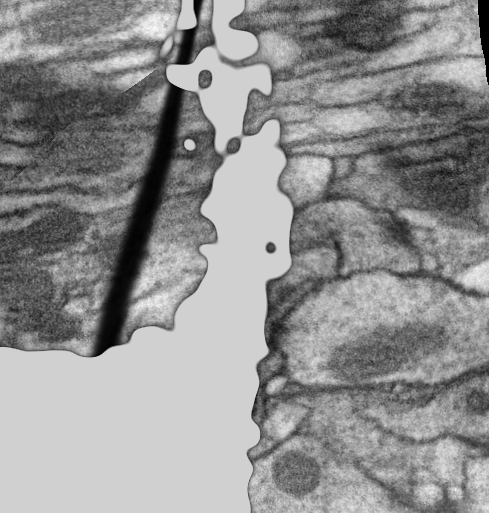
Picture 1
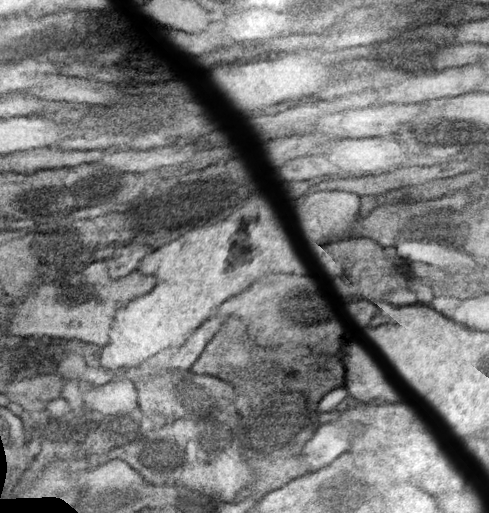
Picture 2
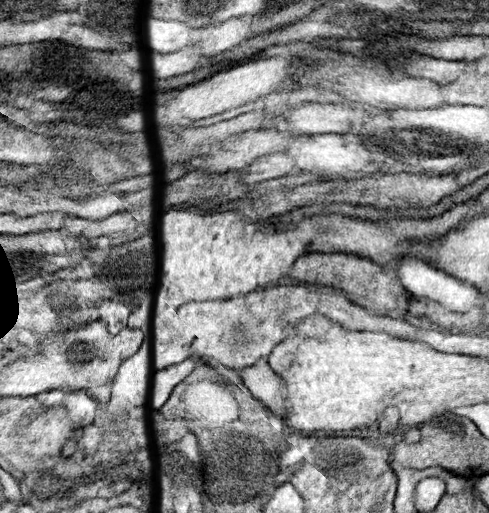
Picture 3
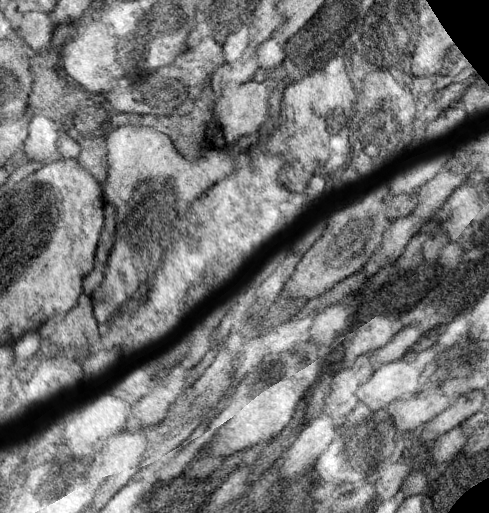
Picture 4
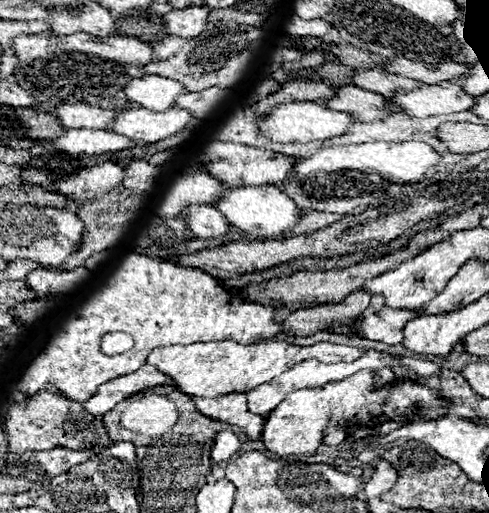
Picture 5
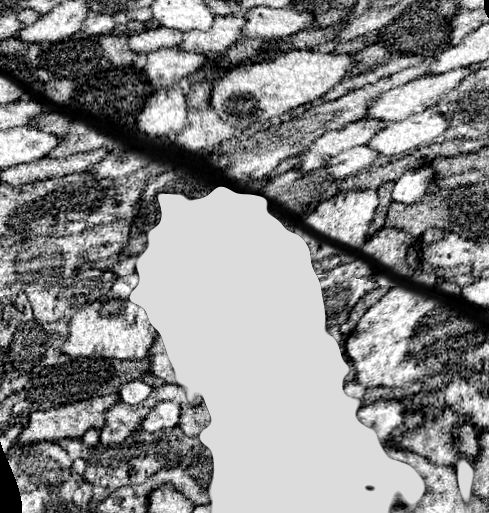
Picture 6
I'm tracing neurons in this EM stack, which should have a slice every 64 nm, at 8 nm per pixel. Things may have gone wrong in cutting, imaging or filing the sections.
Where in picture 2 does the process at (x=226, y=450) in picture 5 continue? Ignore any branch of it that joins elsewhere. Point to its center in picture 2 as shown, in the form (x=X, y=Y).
(x=330, y=402)

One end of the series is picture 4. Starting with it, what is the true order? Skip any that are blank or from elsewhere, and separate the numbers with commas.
4, 6, 1, 2, 3, 5

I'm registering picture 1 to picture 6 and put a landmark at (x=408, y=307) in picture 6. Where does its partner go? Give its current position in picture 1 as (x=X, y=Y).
(x=326, y=326)

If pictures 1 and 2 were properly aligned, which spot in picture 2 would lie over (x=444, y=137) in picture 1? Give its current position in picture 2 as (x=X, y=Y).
(x=462, y=174)

